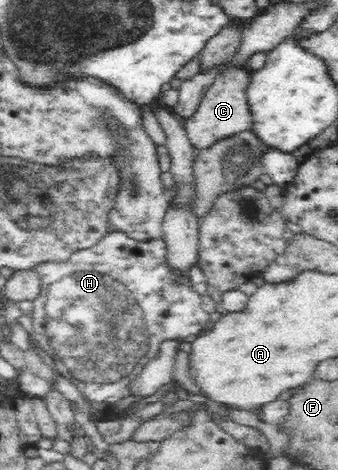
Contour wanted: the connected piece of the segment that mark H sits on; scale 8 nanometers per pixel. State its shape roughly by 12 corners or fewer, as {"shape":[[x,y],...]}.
{"shape":[[114,230],[33,267],[34,339],[114,404],[209,323],[165,242]]}

